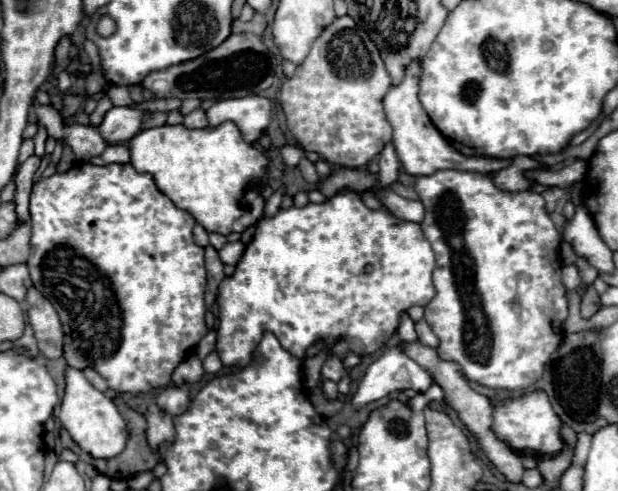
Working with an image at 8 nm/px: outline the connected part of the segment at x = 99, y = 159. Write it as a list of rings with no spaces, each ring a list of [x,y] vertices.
[[[109,144],[101,156],[95,156],[89,160],[89,164],[95,164],[95,166],[103,166],[103,164],[125,164],[129,162],[129,148],[125,144]]]

